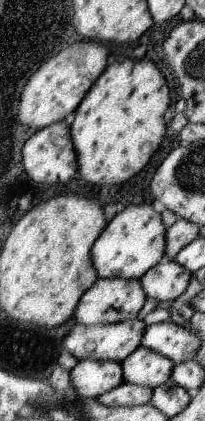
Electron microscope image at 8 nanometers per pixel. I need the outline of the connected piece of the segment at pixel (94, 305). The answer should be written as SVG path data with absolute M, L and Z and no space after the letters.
M98 278L79 299L75 308L74 319L77 324L87 326L131 321L137 317L147 299L148 296L143 291L140 280Z

